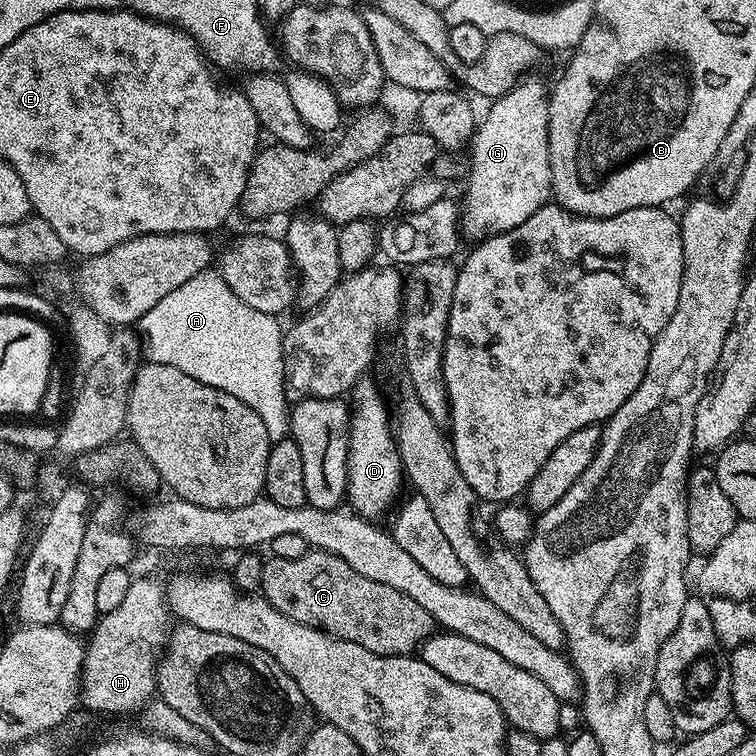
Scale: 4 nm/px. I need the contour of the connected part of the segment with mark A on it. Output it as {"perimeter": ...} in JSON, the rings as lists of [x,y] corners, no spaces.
{"perimeter":[[[208,269],[196,274],[185,284],[166,294],[161,302],[148,311],[138,322],[144,337],[144,352],[154,364],[177,367],[184,374],[197,378],[208,386],[224,390],[246,403],[266,425],[267,438],[276,443],[287,437],[290,430],[290,402],[287,401],[287,376],[284,366],[284,341],[281,321],[246,305],[230,288],[217,271]]]}

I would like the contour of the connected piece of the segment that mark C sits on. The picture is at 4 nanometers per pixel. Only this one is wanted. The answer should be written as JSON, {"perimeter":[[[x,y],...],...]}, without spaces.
{"perimeter":[[[309,550],[297,560],[269,559],[263,565],[260,587],[264,599],[286,614],[286,618],[319,628],[329,636],[358,642],[358,646],[374,654],[407,656],[415,653],[434,631],[432,615],[413,598],[393,586],[363,577],[332,553]]]}

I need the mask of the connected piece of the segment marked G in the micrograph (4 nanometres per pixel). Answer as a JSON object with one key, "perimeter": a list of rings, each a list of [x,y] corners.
{"perimeter":[[[525,78],[520,83],[515,84],[506,94],[495,97],[491,101],[492,104],[488,108],[488,113],[482,116],[478,127],[470,141],[470,149],[472,148],[472,169],[467,169],[466,180],[468,176],[468,189],[464,192],[464,200],[462,199],[462,207],[459,209],[460,226],[465,237],[468,236],[472,242],[479,242],[488,236],[497,236],[506,230],[514,230],[514,226],[522,226],[522,222],[526,222],[526,218],[530,218],[530,214],[534,214],[543,204],[549,203],[553,199],[552,194],[552,175],[550,174],[550,142],[548,141],[548,97],[549,89],[544,88],[544,84],[540,80],[531,80]]]}

